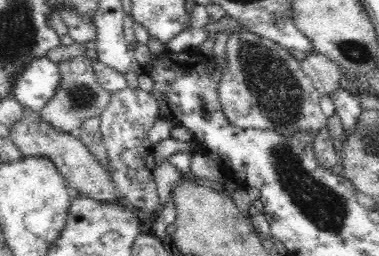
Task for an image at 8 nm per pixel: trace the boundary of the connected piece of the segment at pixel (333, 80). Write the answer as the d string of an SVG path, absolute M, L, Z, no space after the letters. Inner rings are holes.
M322 53L306 55L305 59L300 61L300 68L312 80L321 97L332 98L343 83L340 66Z

